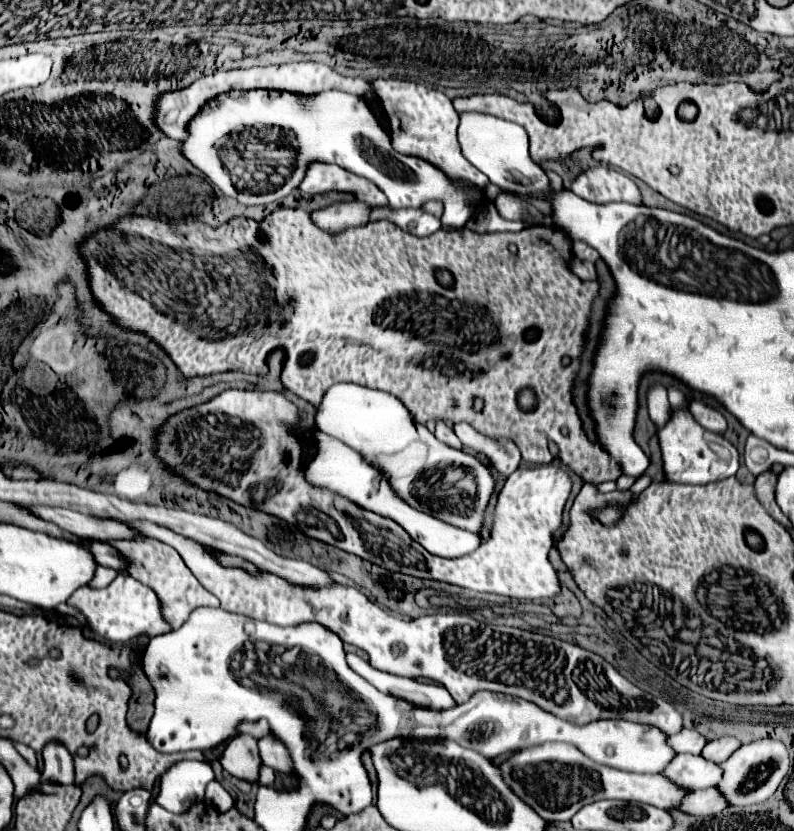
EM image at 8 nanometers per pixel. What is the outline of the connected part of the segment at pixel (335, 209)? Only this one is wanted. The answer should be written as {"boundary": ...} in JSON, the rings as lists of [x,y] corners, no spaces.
{"boundary":[[[355,199],[349,203],[335,203],[327,209],[315,211],[311,213],[311,219],[325,231],[339,231],[343,227],[355,227],[359,223],[365,223],[369,219],[369,213],[371,207],[357,203]]]}

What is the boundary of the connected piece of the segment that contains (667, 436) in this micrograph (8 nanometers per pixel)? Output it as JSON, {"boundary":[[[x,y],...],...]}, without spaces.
{"boundary":[[[685,397],[685,405],[673,411],[667,425],[657,433],[663,453],[665,477],[671,483],[685,483],[685,485],[707,485],[713,481],[721,481],[725,477],[733,477],[739,469],[737,449],[721,435],[715,435],[713,431],[701,427],[689,413],[689,405],[691,399]]]}

